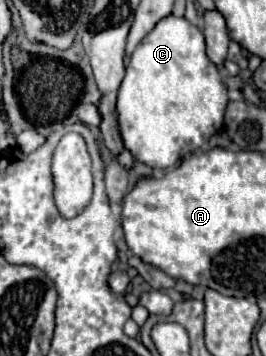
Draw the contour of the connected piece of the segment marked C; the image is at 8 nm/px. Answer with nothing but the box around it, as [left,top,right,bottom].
[117,16,227,168]

